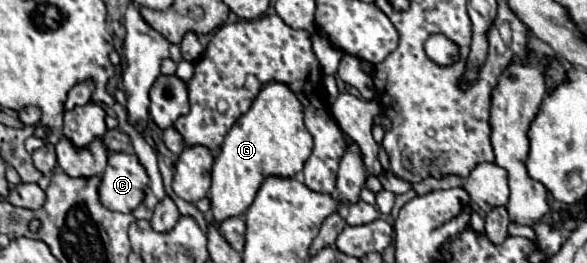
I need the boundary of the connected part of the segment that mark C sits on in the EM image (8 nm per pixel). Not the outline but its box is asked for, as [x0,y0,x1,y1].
[98,153,148,213]

